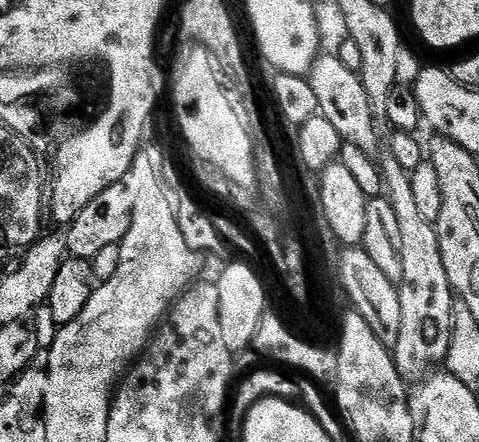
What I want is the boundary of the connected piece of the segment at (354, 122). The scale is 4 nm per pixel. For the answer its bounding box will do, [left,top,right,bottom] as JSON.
[308,53,378,152]

